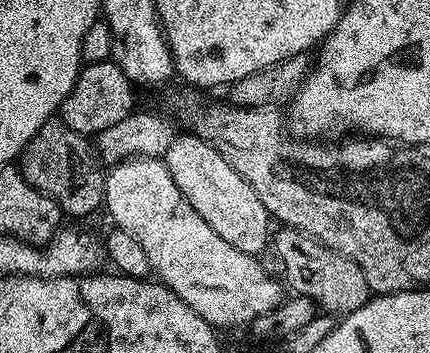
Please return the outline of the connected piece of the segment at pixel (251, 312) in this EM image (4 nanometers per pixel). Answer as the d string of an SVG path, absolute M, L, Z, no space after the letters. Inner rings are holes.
M136 156L128 160L121 160L119 164L113 165L106 172L106 198L104 201L105 211L110 211L113 223L117 227L128 230L136 242L144 249L144 254L148 254L148 262L151 269L161 283L172 289L175 294L200 318L204 318L215 329L234 328L237 324L249 325L251 320L258 316L270 312L284 299L284 288L278 284L262 269L261 259L255 258L248 253L241 253L235 246L230 246L192 210L192 202L180 194L180 186L172 182L172 174L168 174L168 166L165 159L152 156Z

